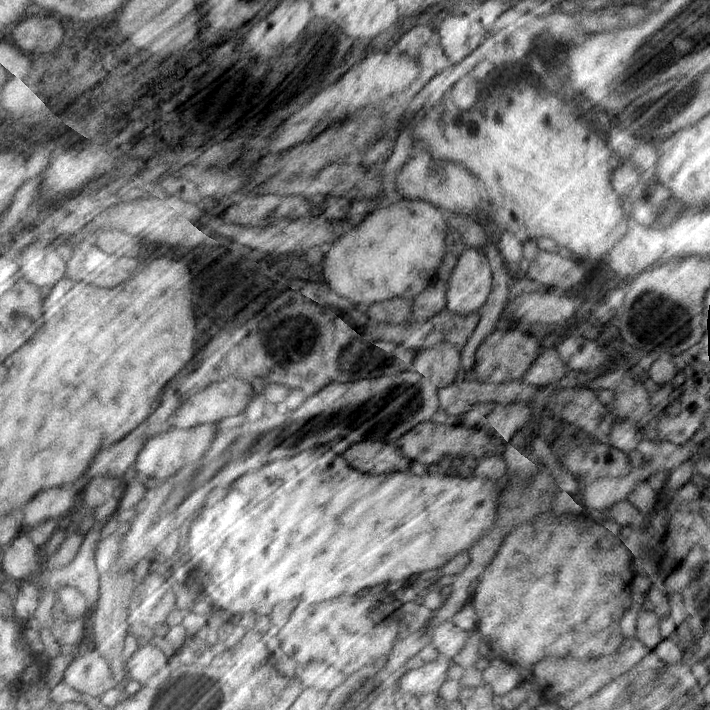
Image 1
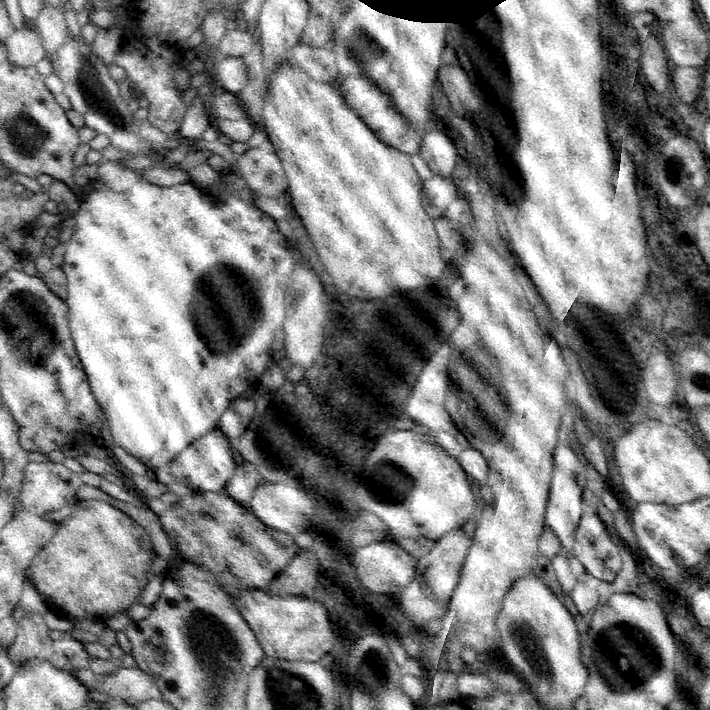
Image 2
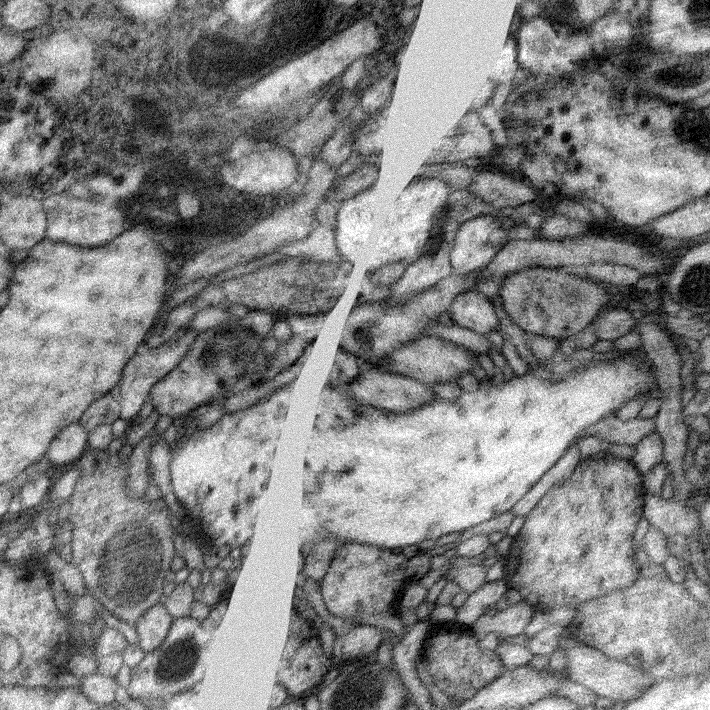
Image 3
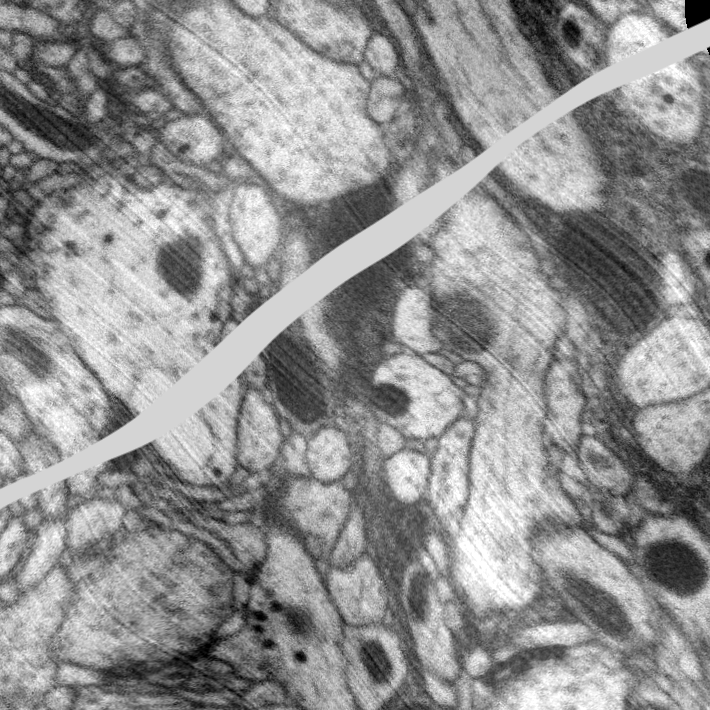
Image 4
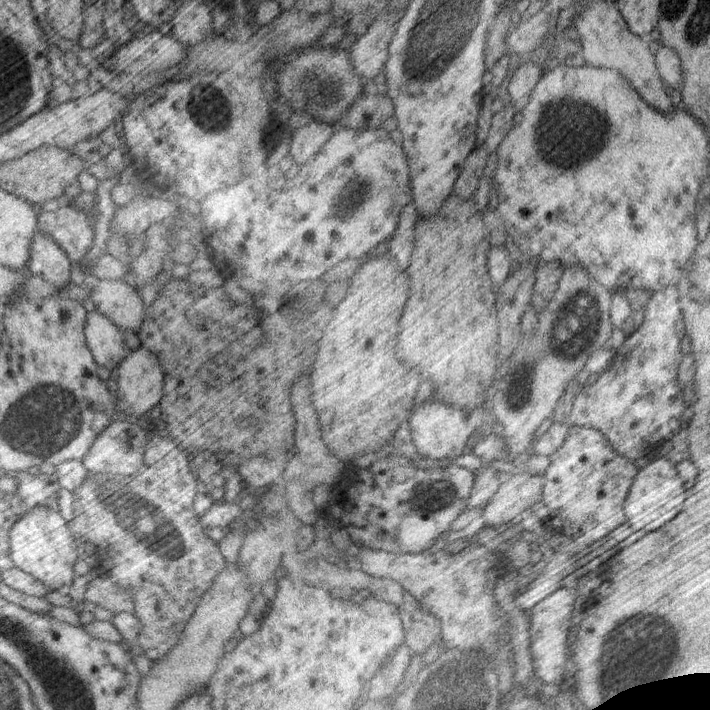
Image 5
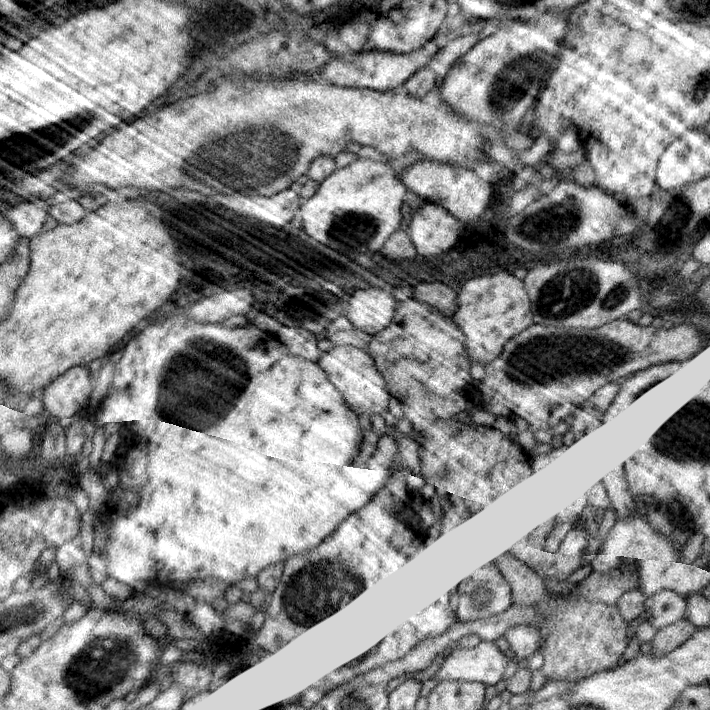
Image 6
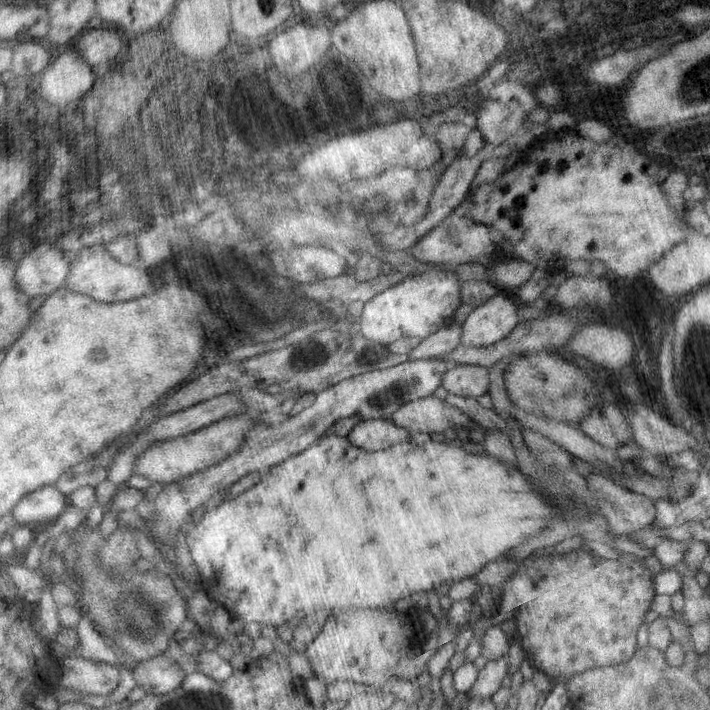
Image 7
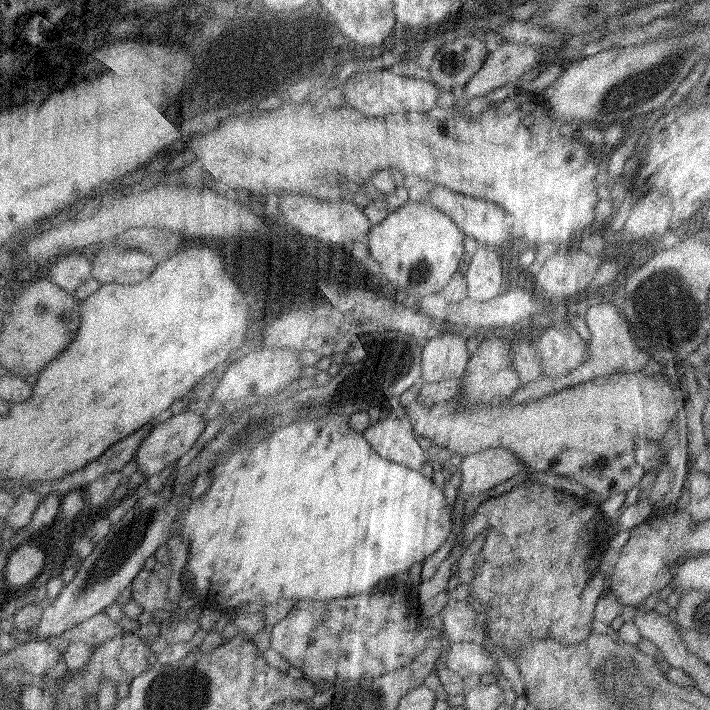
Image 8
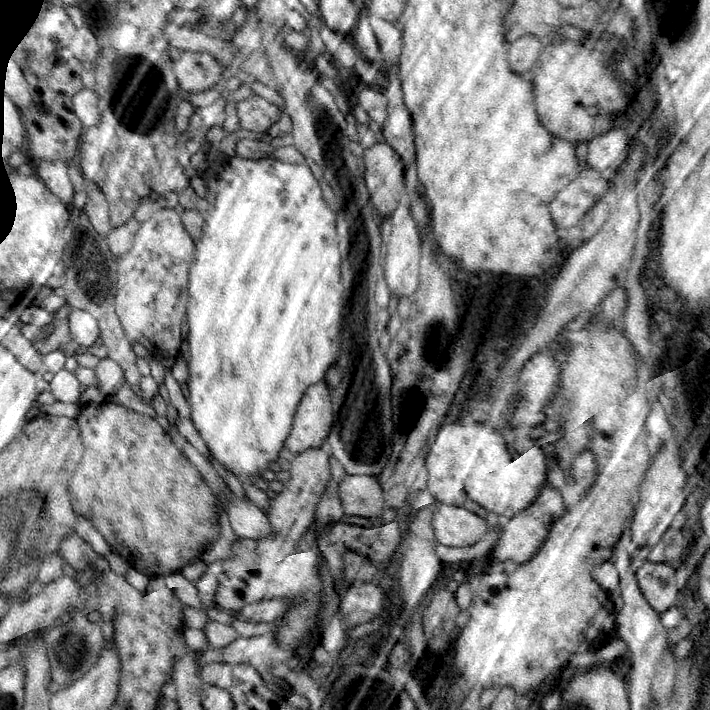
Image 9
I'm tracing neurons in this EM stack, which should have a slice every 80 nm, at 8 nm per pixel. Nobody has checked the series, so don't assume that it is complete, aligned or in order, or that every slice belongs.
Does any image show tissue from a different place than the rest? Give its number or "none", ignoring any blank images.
5

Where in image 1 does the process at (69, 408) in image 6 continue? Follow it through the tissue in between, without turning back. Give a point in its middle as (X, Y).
(164, 454)

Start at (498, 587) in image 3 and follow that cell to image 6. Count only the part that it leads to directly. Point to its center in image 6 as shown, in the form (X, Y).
(404, 698)

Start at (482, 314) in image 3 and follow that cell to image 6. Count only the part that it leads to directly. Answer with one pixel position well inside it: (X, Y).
(370, 307)

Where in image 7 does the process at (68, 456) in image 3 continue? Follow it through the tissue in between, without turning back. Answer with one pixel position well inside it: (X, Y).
(42, 506)

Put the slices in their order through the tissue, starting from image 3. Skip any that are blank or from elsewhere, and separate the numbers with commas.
3, 7, 1, 9, 8, 4, 2, 6

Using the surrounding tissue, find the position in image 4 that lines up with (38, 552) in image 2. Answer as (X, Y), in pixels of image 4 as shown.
(74, 613)

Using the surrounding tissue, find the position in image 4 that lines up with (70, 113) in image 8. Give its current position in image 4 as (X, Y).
(506, 55)

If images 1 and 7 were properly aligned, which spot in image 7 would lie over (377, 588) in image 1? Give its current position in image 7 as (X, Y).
(406, 598)

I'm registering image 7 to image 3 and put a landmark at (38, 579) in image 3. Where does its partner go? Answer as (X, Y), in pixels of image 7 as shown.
(31, 612)

